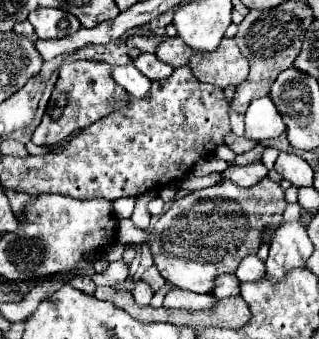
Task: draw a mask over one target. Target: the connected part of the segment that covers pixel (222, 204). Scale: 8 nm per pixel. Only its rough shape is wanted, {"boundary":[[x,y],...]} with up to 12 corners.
{"boundary":[[224,179],[140,243],[168,283],[210,293],[278,227],[284,191]]}

